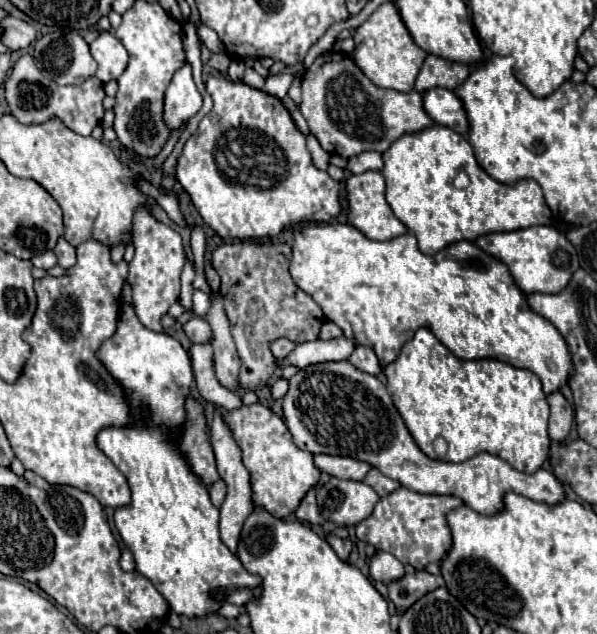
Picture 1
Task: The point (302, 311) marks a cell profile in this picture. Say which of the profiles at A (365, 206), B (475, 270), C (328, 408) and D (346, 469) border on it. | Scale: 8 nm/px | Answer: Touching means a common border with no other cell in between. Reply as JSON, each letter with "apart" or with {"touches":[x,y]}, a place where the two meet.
{"A":"apart","B":{"touches":[301,288]},"C":"apart","D":"apart"}

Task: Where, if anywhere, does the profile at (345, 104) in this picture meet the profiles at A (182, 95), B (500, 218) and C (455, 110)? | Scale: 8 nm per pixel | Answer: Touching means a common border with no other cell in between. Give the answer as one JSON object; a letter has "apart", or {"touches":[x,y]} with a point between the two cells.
{"A":"apart","B":{"touches":[408,133]},"C":{"touches":[425,110]}}

